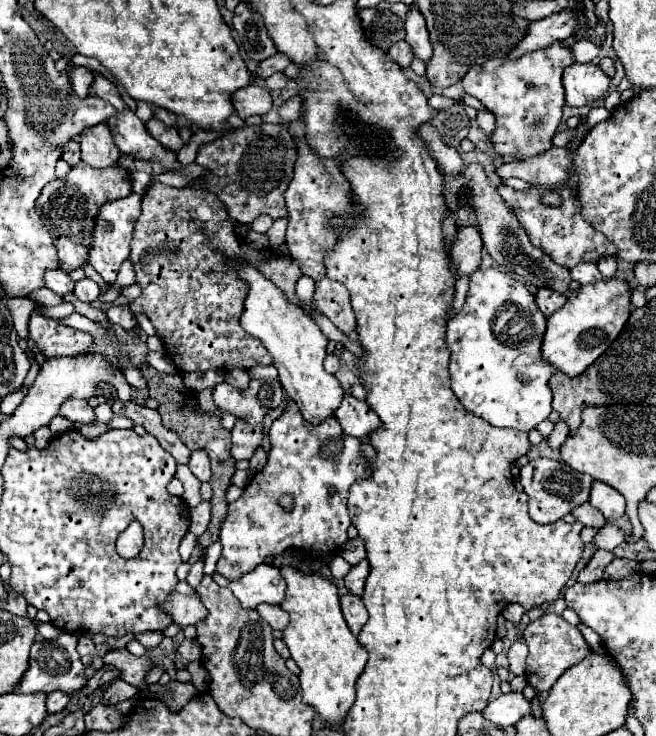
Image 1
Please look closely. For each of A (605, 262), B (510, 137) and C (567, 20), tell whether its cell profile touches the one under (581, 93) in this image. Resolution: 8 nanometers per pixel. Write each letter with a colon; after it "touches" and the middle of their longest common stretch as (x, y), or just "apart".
A: apart
B: touches (562, 81)
C: apart

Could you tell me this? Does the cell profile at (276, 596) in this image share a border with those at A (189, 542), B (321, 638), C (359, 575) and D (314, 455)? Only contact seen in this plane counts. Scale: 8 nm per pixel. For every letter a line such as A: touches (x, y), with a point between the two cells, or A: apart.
A: apart
B: touches (285, 585)
C: apart
D: touches (240, 575)

